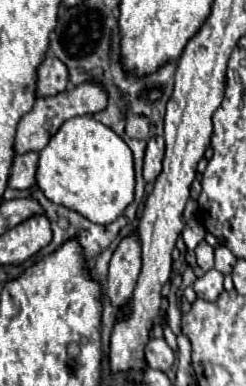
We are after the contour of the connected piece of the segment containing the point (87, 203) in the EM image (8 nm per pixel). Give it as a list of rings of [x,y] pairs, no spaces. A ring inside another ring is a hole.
[[[92,115],[72,117],[40,151],[36,183],[50,201],[108,225],[134,201],[134,157],[124,139]]]

